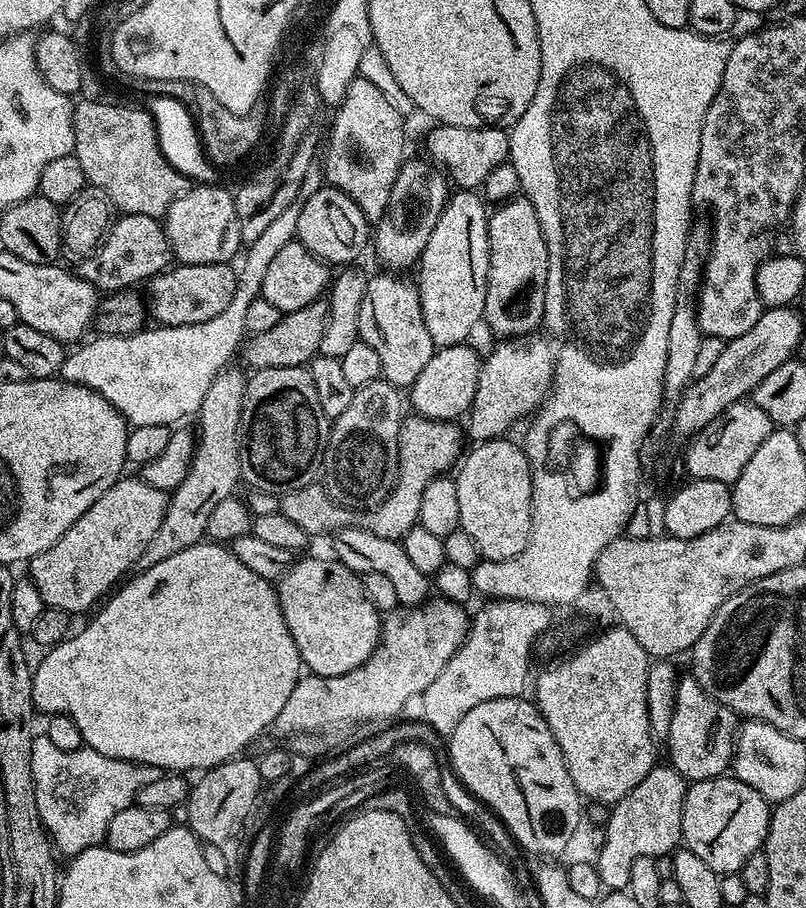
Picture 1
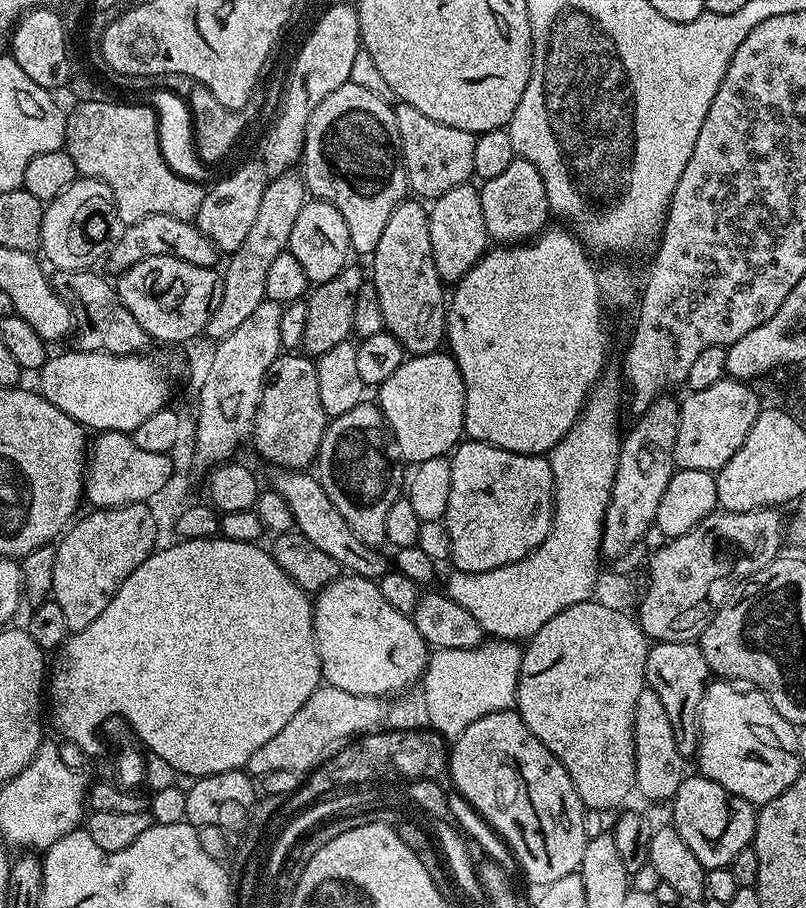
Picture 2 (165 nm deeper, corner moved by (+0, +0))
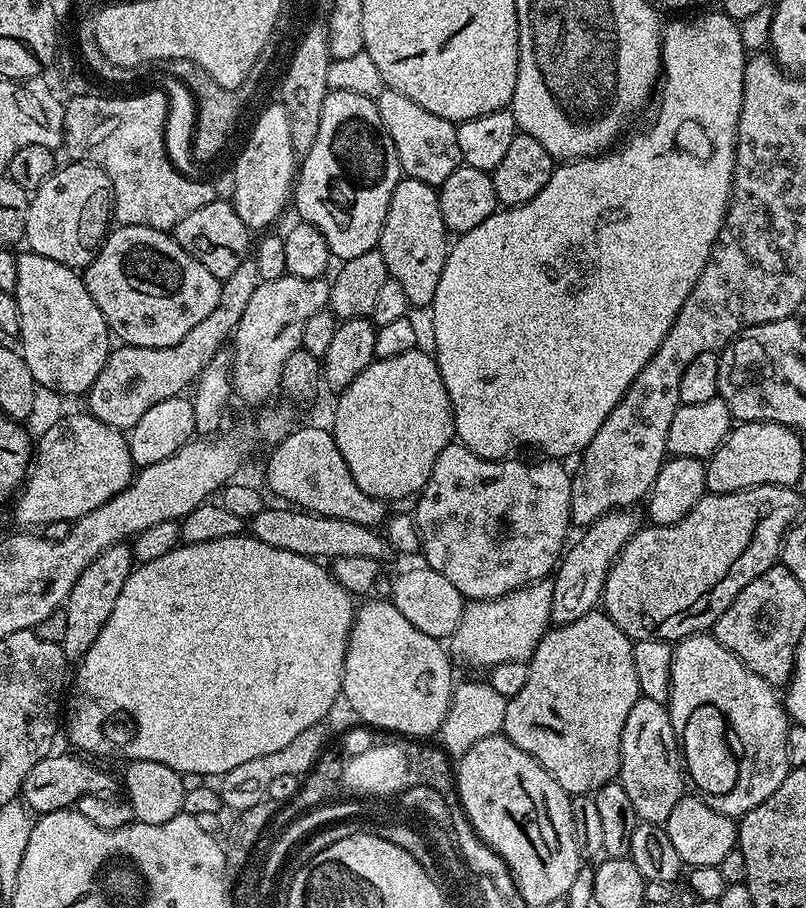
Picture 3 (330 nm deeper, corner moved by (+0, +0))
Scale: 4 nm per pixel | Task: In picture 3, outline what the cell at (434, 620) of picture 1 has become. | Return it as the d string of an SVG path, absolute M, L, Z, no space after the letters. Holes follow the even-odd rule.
M317 726L310 730L302 730L294 742L282 746L282 750L274 750L274 754L262 754L262 758L250 758L250 762L242 762L242 766L234 766L225 776L219 777L218 791L220 803L225 809L232 808L233 813L250 810L250 806L258 806L258 802L268 795L270 782L285 774L305 777L316 765L316 759L325 747L323 727Z

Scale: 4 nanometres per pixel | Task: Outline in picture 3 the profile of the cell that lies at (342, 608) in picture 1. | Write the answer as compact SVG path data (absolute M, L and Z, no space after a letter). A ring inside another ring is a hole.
M391 599L363 601L364 605L356 608L356 617L352 619L352 629L348 635L348 649L344 659L343 699L348 699L350 707L356 711L357 721L383 730L388 734L399 734L404 738L432 738L439 733L442 722L452 704L452 664L445 645L439 640L422 634L410 621L398 614Z

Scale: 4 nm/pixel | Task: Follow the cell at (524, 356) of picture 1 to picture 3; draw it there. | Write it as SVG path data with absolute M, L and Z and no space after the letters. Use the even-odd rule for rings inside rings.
M715 11L693 15L696 16L693 20L676 18L673 24L663 25L660 37L662 83L658 88L660 105L649 128L634 133L625 148L616 146L598 156L581 156L553 167L550 182L546 182L530 202L501 207L492 212L490 218L478 222L474 230L461 232L455 237L430 305L431 347L452 403L456 436L461 441L492 443L491 455L496 458L511 457L515 448L524 448L527 444L544 452L540 454L548 458L575 457L583 452L590 438L598 434L602 422L610 418L610 410L618 406L634 378L642 374L642 366L654 358L658 346L662 346L662 338L666 338L670 326L674 326L690 290L694 290L706 262L712 257L712 248L728 212L732 176L736 173L736 135L738 118L742 114L746 45L740 37L739 23L724 15L723 11Z

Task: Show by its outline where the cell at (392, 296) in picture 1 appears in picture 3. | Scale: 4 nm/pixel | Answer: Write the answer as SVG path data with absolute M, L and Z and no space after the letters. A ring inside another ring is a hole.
M402 178L398 186L394 186L394 194L390 194L390 210L386 210L386 222L382 226L378 251L388 267L388 275L406 290L409 305L427 309L434 298L434 290L438 290L438 278L442 278L442 270L446 266L446 258L450 251L450 233L444 224L440 209L440 194L433 185L417 180Z

